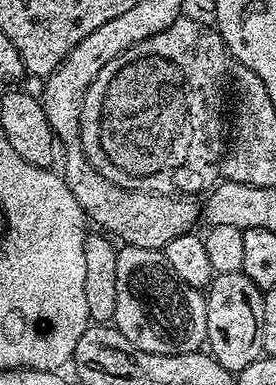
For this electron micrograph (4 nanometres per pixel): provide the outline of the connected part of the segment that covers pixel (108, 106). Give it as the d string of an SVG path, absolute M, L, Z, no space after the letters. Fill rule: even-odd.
M182 16L178 18L176 22L173 22L163 32L159 32L158 34L151 36L147 40L143 40L142 42L135 42L131 49L123 51L119 57L117 57L115 60L111 60L103 69L101 69L101 71L95 76L95 80L91 85L89 85L87 92L85 93L85 99L83 100L83 104L81 105L80 143L81 149L84 150L85 154L89 158L89 163L91 163L91 165L95 167L97 171L104 176L104 178L111 180L116 184L116 186L121 186L125 190L145 190L146 192L148 192L148 194L171 194L177 196L197 196L197 193L199 193L200 190L206 189L205 191L208 191L210 187L212 187L214 183L218 181L219 171L221 168L221 160L223 157L223 142L221 146L221 109L223 109L225 106L225 82L227 86L227 71L230 69L230 66L230 55L226 51L225 42L223 41L223 39L221 39L221 35L217 33L216 29L209 27L208 30L207 27L200 26L200 24L197 22L192 22L192 20L188 18L188 16Z

